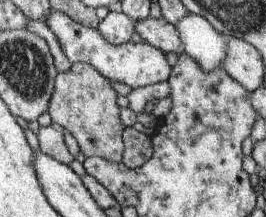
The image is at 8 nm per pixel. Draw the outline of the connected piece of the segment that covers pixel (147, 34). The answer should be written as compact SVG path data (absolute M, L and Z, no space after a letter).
M148 17L135 22L135 31L146 43L156 46L164 53L182 52L182 42L176 26L162 17L158 19Z

